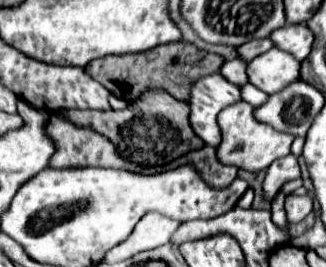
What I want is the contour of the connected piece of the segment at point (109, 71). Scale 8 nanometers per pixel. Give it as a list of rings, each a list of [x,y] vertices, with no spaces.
[[[179,41],[179,43],[165,43],[151,51],[137,53],[137,55],[123,55],[123,57],[107,55],[107,57],[91,61],[85,69],[89,71],[93,79],[97,79],[103,87],[107,87],[113,95],[123,97],[127,101],[135,101],[145,89],[151,89],[151,87],[167,89],[171,95],[175,95],[175,99],[187,101],[193,83],[199,77],[217,73],[223,61],[225,59],[217,53],[205,53],[205,51],[199,51],[191,43]]]

